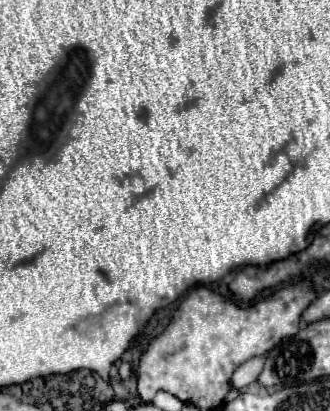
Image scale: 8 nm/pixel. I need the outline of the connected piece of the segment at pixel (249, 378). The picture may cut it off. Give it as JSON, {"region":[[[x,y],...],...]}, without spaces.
{"region":[[[266,355],[254,357],[250,361],[246,361],[244,365],[240,365],[236,369],[236,373],[232,375],[232,387],[234,389],[244,389],[246,385],[254,383],[258,379],[258,373],[262,373],[262,365],[266,363]]]}

